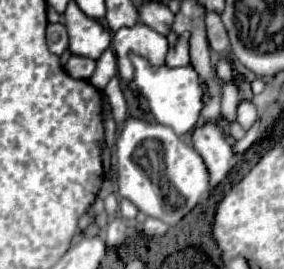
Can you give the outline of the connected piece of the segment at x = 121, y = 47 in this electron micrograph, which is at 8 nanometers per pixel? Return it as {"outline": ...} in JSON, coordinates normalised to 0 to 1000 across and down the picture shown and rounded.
{"outline":[[[482,86],[461,108],[419,108],[398,123],[398,160],[391,160],[405,204],[412,204],[412,242],[419,242],[419,279],[440,309],[461,309],[468,294],[468,234],[454,219],[454,197],[475,197],[532,234],[539,257],[567,249],[588,204],[588,138],[560,130],[553,115],[532,115],[532,100]]]}

